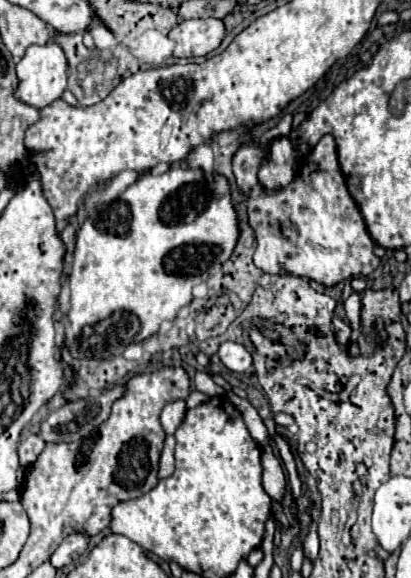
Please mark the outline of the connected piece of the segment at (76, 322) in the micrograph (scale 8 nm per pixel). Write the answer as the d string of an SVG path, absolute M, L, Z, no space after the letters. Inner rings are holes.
M171 167L163 175L141 173L119 199L103 205L79 227L69 275L71 309L65 325L65 343L71 355L77 349L77 359L113 357L121 355L127 345L155 335L163 321L173 321L179 309L191 303L191 289L209 277L211 263L229 261L239 235L239 215L231 203L231 189L225 175L215 173L213 179L213 175L205 175L193 167Z

